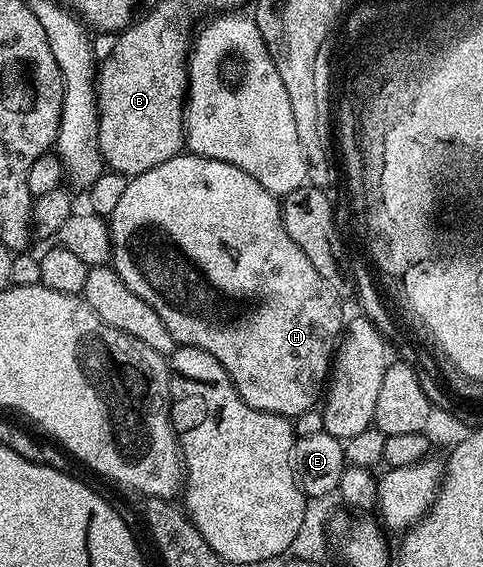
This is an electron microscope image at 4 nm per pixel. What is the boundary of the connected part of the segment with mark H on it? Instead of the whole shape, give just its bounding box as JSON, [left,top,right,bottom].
[108,151,343,419]

